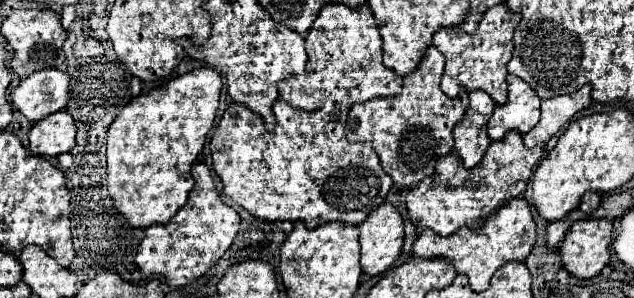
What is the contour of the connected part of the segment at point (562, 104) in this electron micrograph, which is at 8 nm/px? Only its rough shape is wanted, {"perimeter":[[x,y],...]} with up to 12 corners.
{"perimeter":[[591,85],[541,101],[539,123],[525,147],[547,143],[575,113],[589,107]]}

